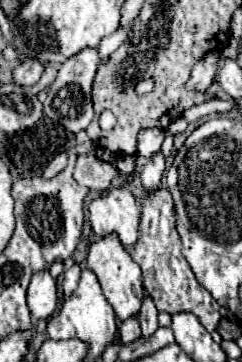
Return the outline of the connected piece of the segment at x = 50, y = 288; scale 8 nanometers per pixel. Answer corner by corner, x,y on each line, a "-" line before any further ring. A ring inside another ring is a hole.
49,270
35,272
27,290
27,304
31,316
37,320
49,318
57,308
57,282

